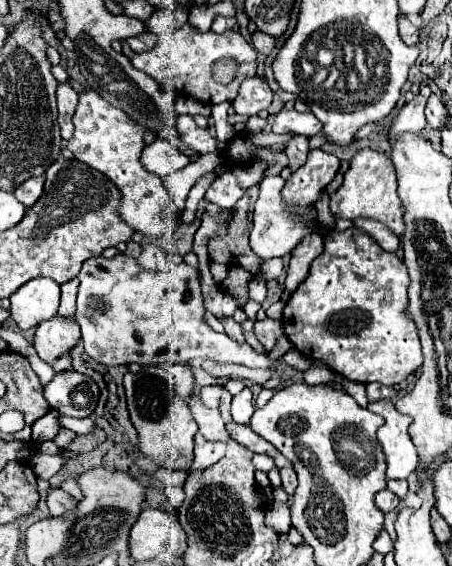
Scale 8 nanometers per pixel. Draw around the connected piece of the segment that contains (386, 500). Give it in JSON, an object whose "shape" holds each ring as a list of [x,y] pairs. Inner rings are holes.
{"shape":[[[382,490],[378,496],[376,496],[376,504],[382,512],[390,512],[390,510],[396,510],[398,504],[400,504],[400,498],[390,492],[390,490]]]}

